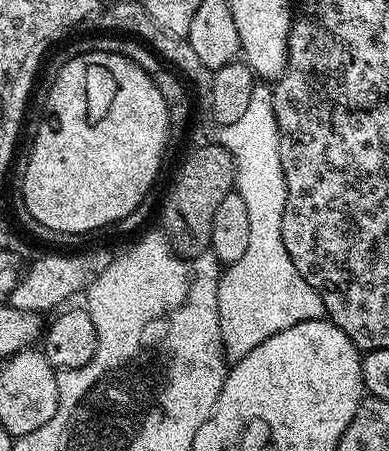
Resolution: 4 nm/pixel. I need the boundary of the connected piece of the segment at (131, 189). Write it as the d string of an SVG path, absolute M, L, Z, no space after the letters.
M108 50L89 51L83 55L73 56L66 62L64 69L60 69L57 77L49 83L46 101L41 104L40 111L42 120L39 121L38 132L34 135L34 148L26 159L26 180L22 183L22 203L34 223L47 226L59 236L86 235L89 231L100 230L101 227L109 228L122 218L128 217L144 201L146 195L155 190L154 182L158 179L158 170L162 167L162 158L165 157L166 147L168 148L170 143L170 110L164 101L164 93L160 93L156 81L152 81L152 77L148 77L148 73L140 69L140 65L136 65L128 57Z

